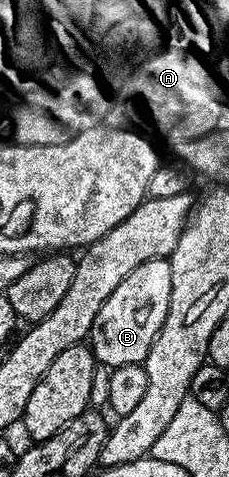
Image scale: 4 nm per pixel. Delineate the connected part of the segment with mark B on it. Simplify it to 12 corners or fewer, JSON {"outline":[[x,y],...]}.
{"outline":[[172,264],[122,277],[94,317],[109,369],[143,364],[166,321]]}

